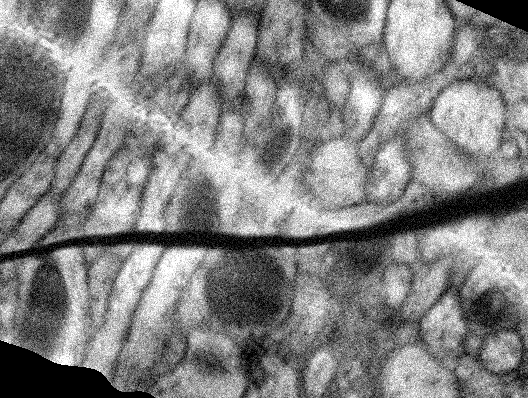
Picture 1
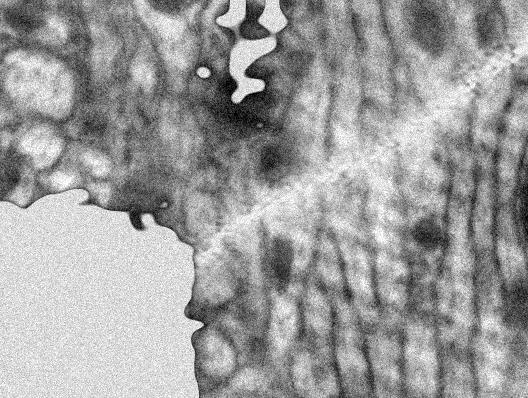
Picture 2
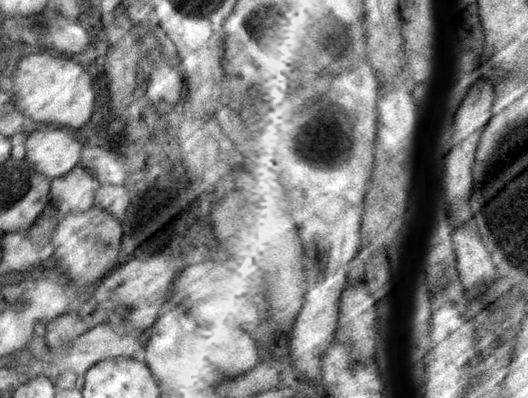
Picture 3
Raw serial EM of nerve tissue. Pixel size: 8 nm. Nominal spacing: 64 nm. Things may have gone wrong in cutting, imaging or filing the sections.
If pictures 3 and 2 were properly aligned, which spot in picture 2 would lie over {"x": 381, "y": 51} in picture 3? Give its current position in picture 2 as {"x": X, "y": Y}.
{"x": 337, "y": 69}

